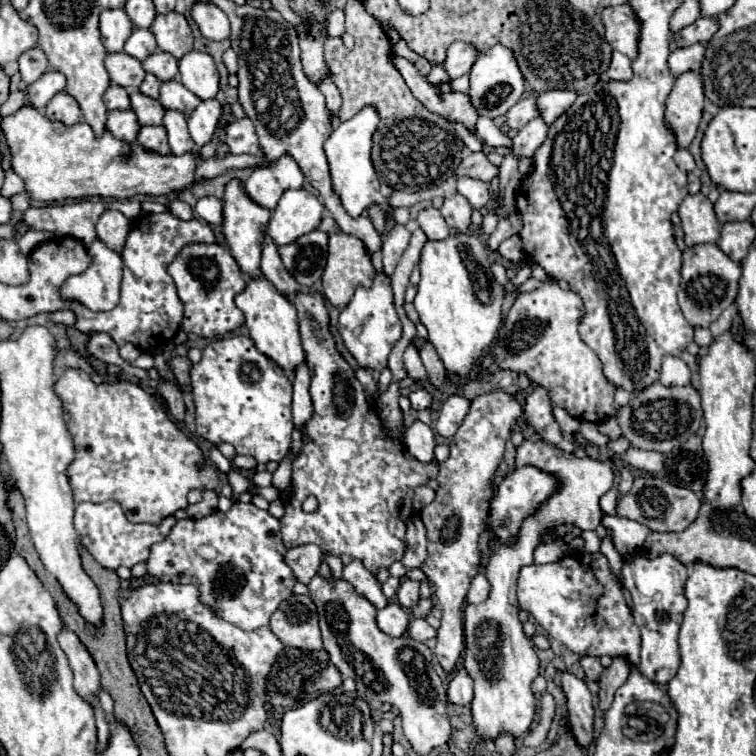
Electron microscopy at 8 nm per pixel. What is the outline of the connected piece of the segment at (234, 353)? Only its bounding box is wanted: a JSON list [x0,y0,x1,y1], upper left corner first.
[190,336,292,464]

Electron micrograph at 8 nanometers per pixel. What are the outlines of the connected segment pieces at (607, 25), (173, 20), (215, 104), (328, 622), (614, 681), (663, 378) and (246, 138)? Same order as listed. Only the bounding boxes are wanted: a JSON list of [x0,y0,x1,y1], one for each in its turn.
[[600,6,638,58],[150,12,192,60],[188,100,222,148],[308,576,452,754],[598,658,630,710],[658,356,690,386],[226,118,262,156]]

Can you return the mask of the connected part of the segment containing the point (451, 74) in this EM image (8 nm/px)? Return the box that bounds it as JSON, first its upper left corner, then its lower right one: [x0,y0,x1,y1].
[444,42,478,80]

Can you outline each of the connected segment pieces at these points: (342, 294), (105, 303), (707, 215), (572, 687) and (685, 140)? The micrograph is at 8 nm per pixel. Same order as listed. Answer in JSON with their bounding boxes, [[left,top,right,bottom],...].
[[322,232,374,308],[62,240,122,310],[678,192,720,246],[554,670,594,746],[664,72,704,148]]

